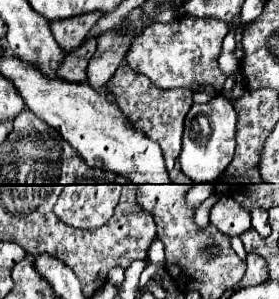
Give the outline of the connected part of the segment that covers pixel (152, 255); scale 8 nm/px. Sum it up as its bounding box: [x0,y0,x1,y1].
[148,238,164,264]

